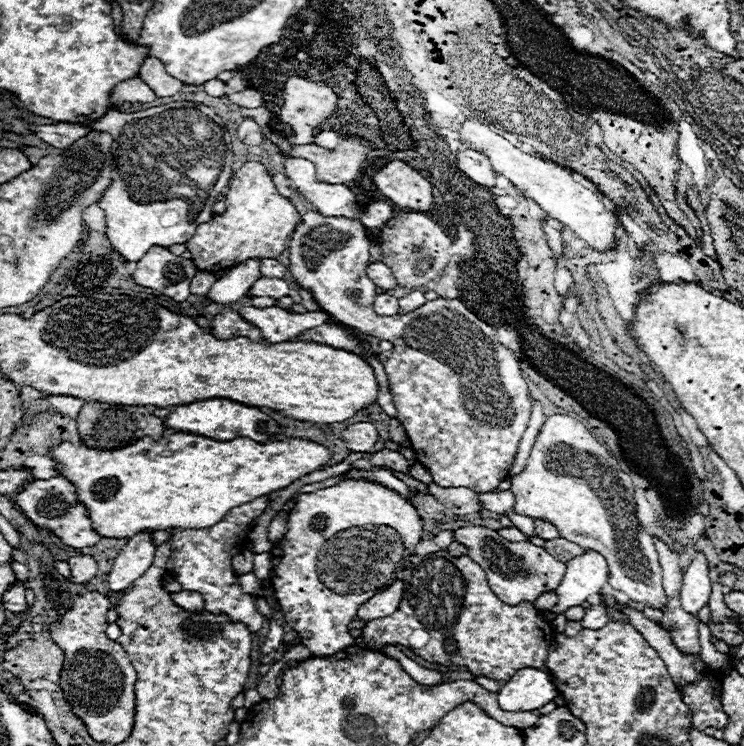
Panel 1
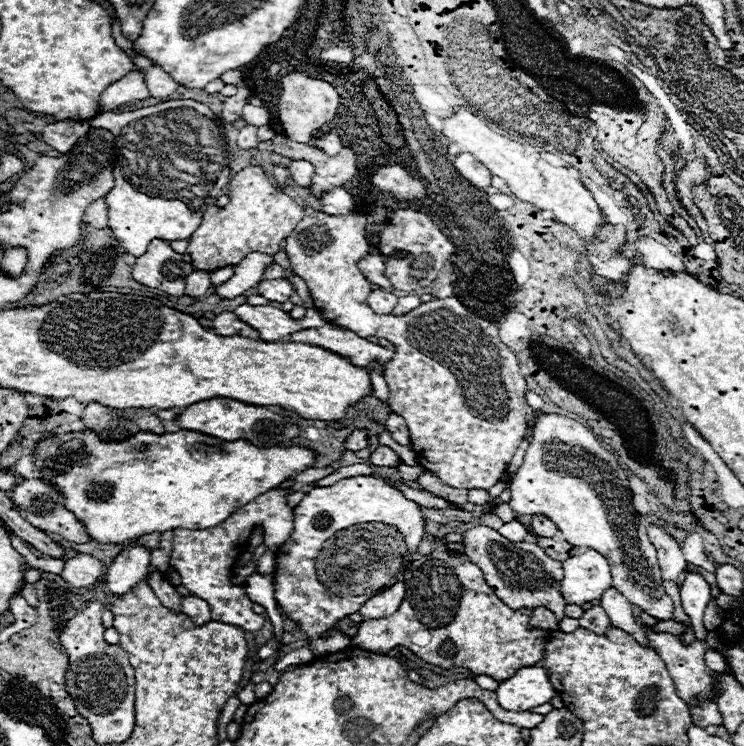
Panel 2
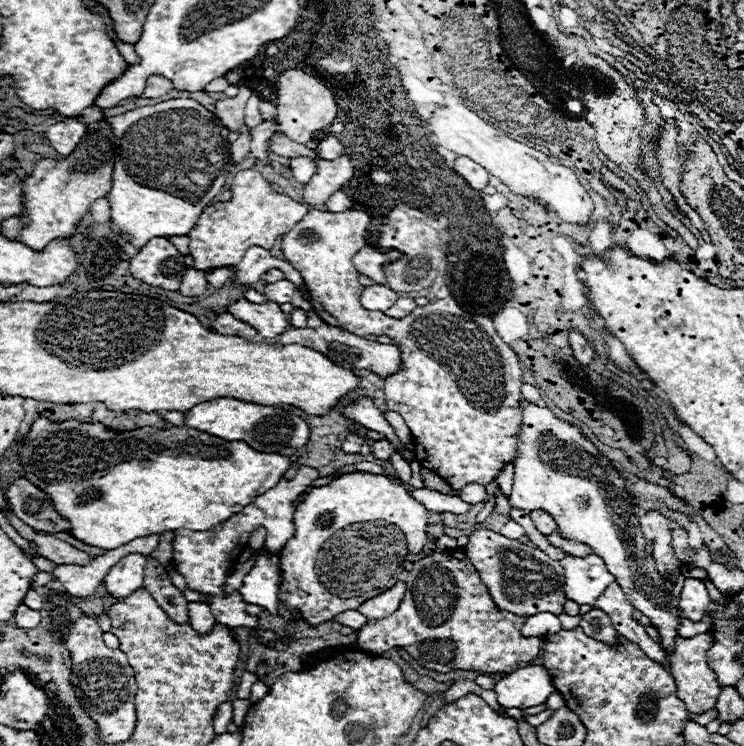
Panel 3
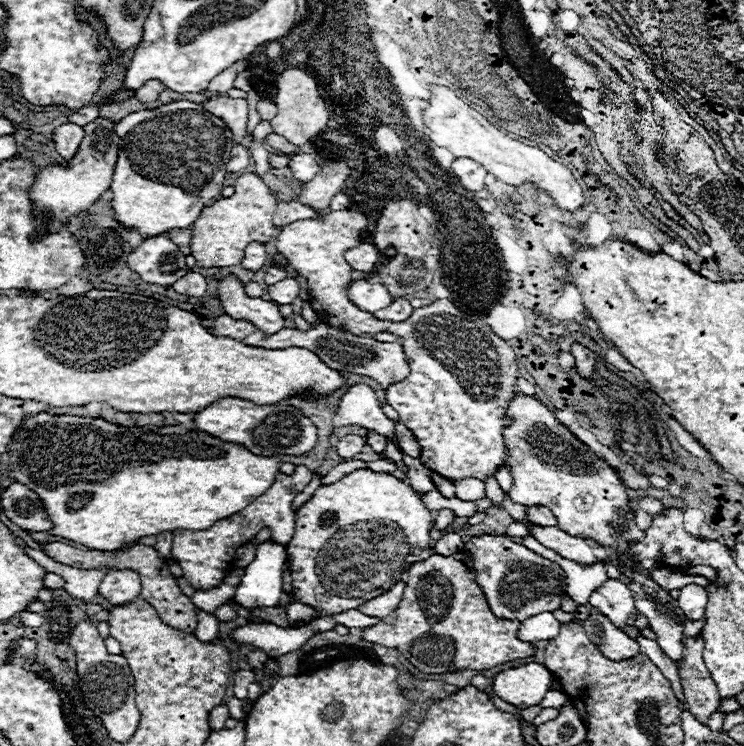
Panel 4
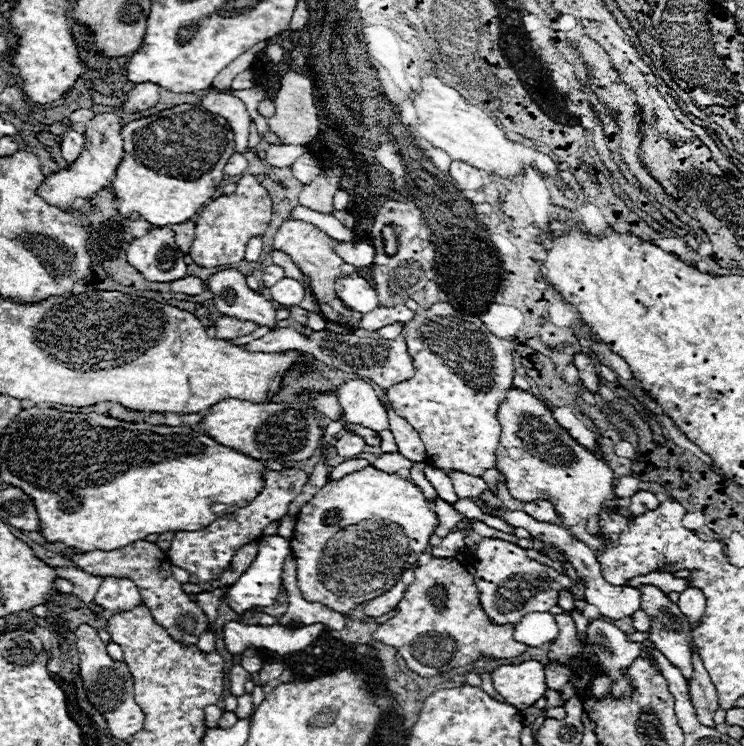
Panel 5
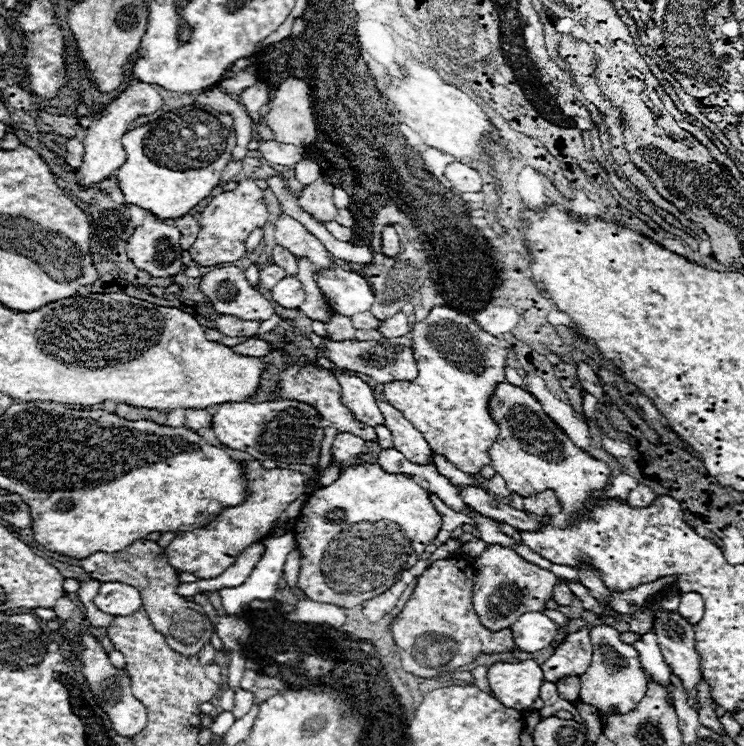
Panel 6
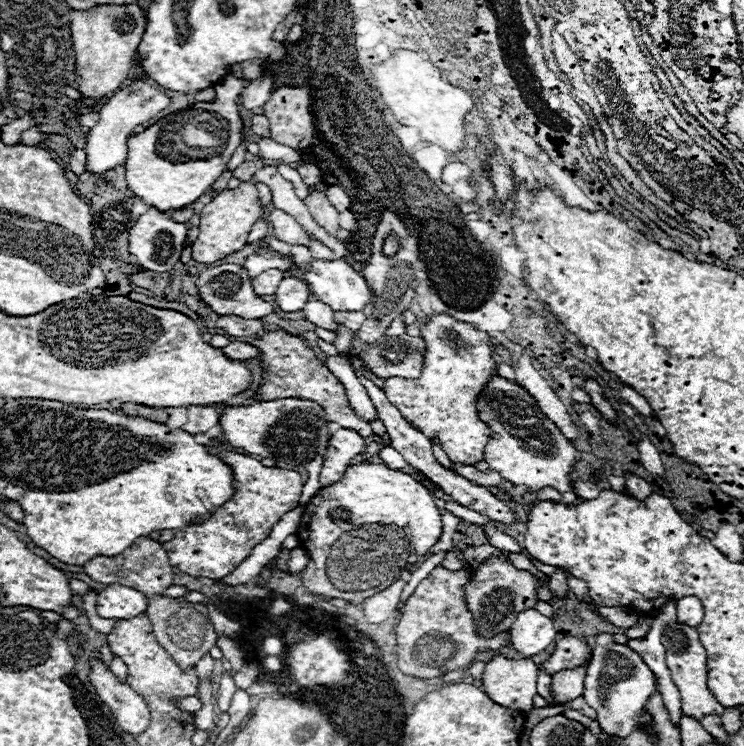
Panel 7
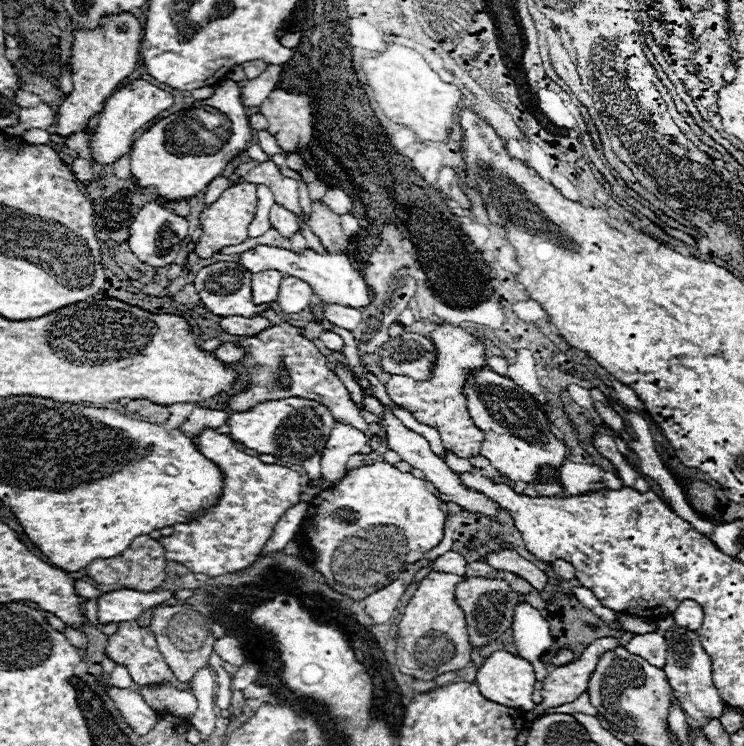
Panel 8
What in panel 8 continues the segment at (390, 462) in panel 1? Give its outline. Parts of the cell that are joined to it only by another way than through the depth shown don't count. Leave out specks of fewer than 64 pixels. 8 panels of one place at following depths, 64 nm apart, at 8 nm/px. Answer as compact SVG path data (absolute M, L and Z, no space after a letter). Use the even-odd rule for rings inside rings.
M290 324L270 326L264 332L236 344L246 348L246 358L242 360L242 364L250 372L252 384L246 392L230 396L228 410L242 412L242 410L250 410L254 404L260 404L260 402L298 396L298 398L324 404L332 412L336 422L352 424L354 428L360 428L360 432L368 430L368 422L360 416L358 408L352 404L350 394L340 382L340 378L326 366L326 358L320 354L314 342L304 338L298 328Z

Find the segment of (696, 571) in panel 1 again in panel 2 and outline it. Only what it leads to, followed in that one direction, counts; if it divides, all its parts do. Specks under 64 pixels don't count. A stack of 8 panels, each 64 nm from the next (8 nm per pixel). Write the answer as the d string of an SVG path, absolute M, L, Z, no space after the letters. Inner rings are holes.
M686 572L686 578L680 586L680 598L682 598L682 608L690 616L696 638L706 640L708 630L704 628L702 614L710 602L710 584L702 578L698 572ZM708 648L708 650L706 650L704 662L706 662L708 668L712 668L712 670L718 672L718 674L722 674L722 672L726 670L726 658L724 658L718 650L714 650L714 648Z

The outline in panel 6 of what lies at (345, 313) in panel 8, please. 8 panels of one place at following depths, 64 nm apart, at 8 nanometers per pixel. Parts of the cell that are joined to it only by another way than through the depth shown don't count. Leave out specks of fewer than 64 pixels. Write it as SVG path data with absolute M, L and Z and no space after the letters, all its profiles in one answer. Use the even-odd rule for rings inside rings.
M360 312L356 316L352 316L352 326L354 328L362 328L362 330L376 330L382 326L384 320L374 318L370 312Z

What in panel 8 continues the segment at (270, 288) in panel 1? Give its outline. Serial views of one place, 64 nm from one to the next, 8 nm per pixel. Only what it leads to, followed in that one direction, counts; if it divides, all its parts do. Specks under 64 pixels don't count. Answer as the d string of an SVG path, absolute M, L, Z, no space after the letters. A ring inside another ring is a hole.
M284 276L284 280L280 282L280 290L278 290L278 306L282 312L286 314L296 314L300 310L306 310L312 302L312 288L310 284L306 284L300 278L294 276Z

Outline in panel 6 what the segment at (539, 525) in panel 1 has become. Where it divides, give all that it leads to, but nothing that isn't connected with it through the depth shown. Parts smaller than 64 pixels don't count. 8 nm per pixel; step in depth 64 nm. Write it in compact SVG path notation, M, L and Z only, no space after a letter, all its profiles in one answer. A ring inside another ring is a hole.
M542 492L532 498L524 498L524 512L534 516L556 516L560 512L560 504L556 502L554 492Z

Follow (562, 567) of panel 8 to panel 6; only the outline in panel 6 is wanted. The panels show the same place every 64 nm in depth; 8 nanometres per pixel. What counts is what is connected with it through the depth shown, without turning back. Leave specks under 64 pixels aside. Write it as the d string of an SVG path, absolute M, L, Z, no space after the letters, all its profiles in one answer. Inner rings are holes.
M558 584L554 588L554 602L560 604L560 606L570 606L572 604L572 596L574 594L570 592L570 588L566 584Z

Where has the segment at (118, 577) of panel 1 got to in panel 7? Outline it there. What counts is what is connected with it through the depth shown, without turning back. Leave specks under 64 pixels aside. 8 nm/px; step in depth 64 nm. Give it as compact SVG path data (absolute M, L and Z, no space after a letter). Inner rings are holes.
M108 584L98 592L96 606L102 618L132 618L146 610L146 596L128 586Z

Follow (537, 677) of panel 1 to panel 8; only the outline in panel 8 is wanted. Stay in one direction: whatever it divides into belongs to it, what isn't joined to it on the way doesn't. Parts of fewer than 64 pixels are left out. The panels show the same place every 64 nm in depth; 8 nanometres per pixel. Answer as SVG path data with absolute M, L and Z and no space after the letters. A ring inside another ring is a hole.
M498 650L490 658L486 658L482 668L478 668L478 672L476 672L476 684L478 684L480 692L496 704L518 708L518 710L520 708L522 710L532 710L534 708L534 702L532 702L532 692L534 692L534 684L536 684L534 668L528 660L516 658L510 652Z

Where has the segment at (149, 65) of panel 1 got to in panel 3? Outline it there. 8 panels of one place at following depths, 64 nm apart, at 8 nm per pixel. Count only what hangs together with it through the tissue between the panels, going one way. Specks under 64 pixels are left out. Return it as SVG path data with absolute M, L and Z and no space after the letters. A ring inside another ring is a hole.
M114 38L114 42L116 42L116 48L120 50L120 54L128 60L128 62L138 62L140 58L134 54L134 46L132 44L124 44L122 40L118 40L118 38ZM156 74L156 76L150 76L150 78L148 78L142 98L158 98L158 96L168 94L172 88L174 88L174 84L172 84L168 78Z

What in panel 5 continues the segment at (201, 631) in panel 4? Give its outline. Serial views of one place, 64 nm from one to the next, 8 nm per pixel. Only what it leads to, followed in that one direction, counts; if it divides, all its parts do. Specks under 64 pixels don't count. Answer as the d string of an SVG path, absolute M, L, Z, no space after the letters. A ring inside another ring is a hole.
M208 627L204 634L200 634L198 646L200 646L200 650L204 650L204 652L212 652L212 650L216 648L215 641L216 633Z

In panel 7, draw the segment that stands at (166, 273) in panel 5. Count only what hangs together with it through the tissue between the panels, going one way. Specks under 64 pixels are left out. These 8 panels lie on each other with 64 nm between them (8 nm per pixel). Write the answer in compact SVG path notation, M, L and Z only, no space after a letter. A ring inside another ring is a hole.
M148 208L146 214L140 216L140 220L130 228L128 238L128 252L136 256L136 262L152 272L170 272L180 262L180 252L184 250L184 238L186 238L188 226L172 222L168 214L158 212L156 208Z

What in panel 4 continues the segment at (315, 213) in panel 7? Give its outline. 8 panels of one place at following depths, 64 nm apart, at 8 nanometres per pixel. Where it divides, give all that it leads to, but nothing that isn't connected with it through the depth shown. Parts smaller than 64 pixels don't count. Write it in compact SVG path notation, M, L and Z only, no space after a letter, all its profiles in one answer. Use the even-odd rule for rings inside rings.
M342 160L324 162L320 174L312 182L304 184L304 188L298 196L298 202L306 204L314 210L328 208L332 196L342 190L348 176L350 176L350 168L346 162L342 162Z

